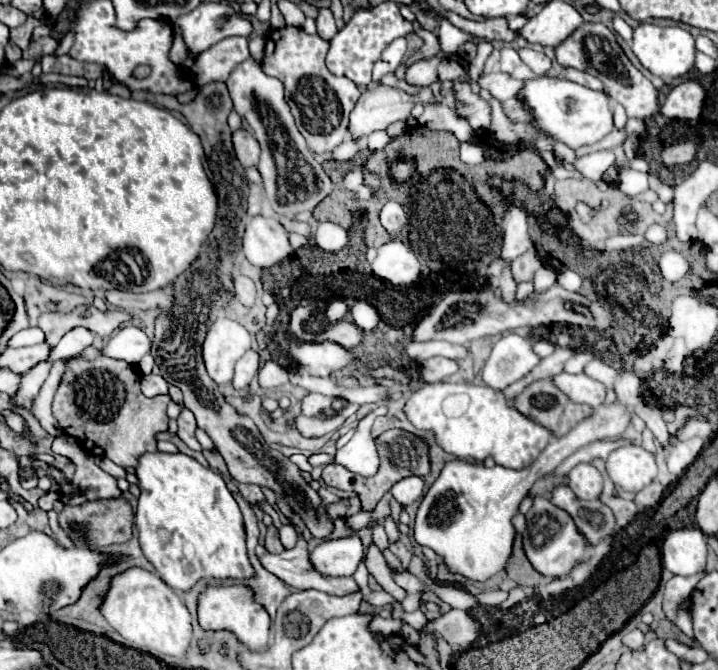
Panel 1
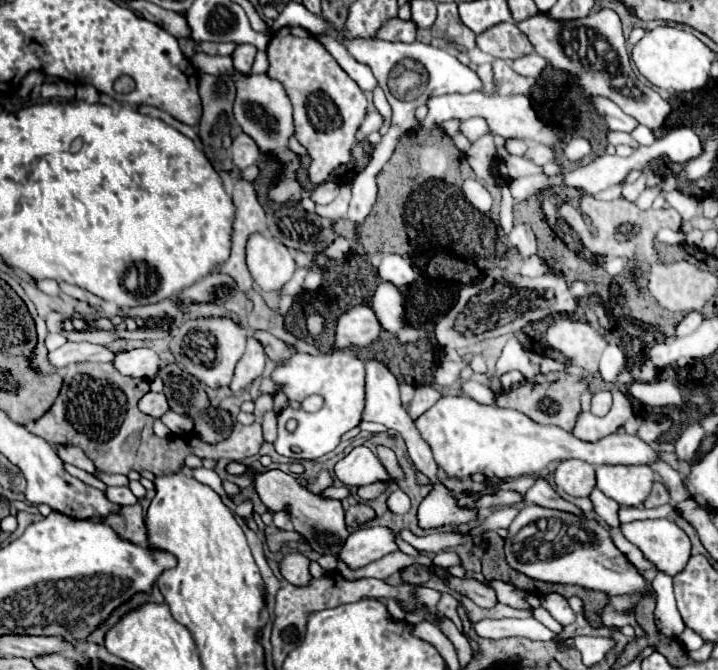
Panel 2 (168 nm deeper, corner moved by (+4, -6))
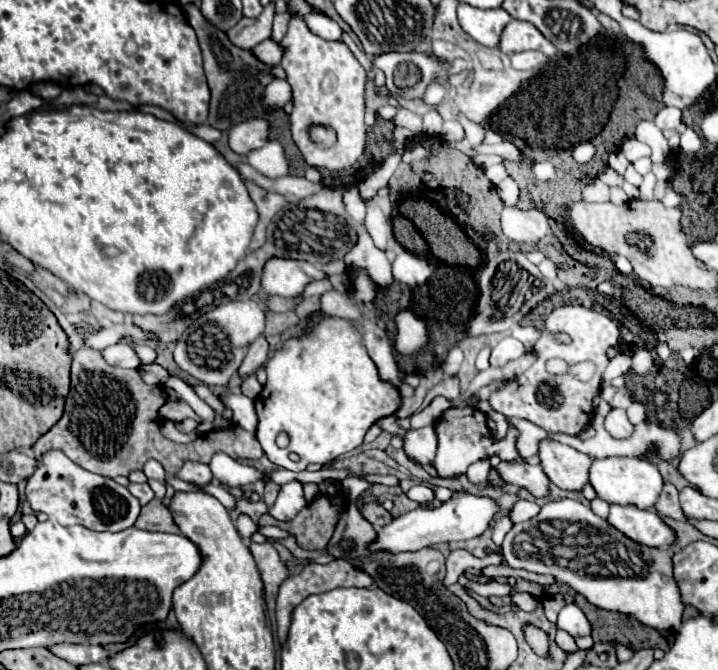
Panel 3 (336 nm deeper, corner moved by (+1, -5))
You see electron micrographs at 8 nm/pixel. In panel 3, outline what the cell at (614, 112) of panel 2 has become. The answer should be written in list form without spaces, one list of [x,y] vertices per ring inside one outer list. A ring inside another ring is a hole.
[[[640,121],[636,127],[636,139],[654,147],[656,143],[662,143],[664,137],[660,133],[660,129],[656,129],[656,125],[652,121]]]

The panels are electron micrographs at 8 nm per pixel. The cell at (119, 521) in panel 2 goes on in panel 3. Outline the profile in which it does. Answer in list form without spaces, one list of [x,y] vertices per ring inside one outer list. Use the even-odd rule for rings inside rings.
[[[152,499],[142,507],[134,527],[146,531],[160,531],[160,533],[178,533],[178,527],[174,527],[174,521],[170,519],[168,507],[164,507],[158,499]]]

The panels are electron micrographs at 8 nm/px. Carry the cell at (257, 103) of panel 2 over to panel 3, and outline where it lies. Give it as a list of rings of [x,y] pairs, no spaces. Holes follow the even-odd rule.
[[[272,79],[272,83],[268,83],[264,89],[264,109],[266,111],[284,109],[290,97],[292,97],[290,85],[284,79]]]

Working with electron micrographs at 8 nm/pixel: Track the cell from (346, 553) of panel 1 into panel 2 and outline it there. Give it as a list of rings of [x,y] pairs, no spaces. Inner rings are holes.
[[[387,526],[361,528],[347,538],[345,546],[339,552],[339,558],[347,562],[351,568],[367,566],[369,562],[379,560],[385,554],[399,550],[395,538],[397,534]]]

